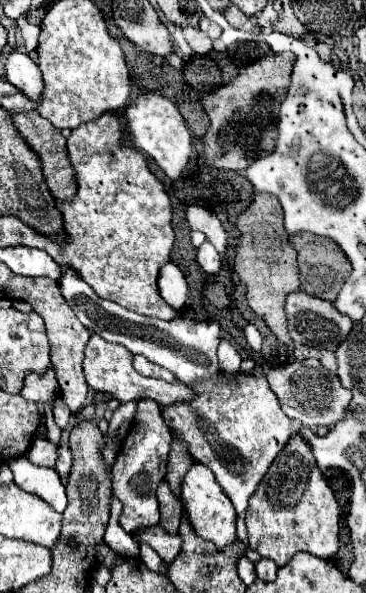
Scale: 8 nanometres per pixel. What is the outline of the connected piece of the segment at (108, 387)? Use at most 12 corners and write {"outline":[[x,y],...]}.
{"outline":[[92,335],[88,387],[120,401],[160,407],[194,399],[194,389],[140,375],[132,353]]}

